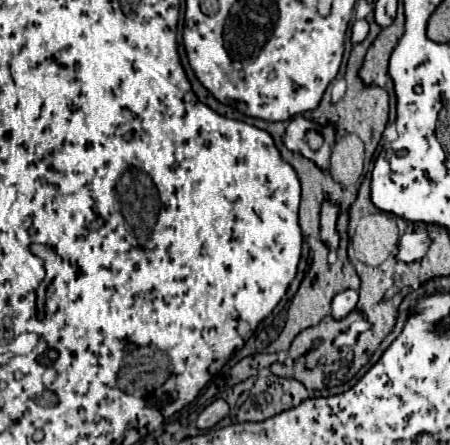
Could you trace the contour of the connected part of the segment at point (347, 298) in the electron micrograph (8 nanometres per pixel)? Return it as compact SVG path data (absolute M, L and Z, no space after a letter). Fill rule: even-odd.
M342 290L342 292L336 294L334 300L332 300L332 316L334 316L336 320L344 318L350 310L354 310L356 302L358 302L358 292L356 292L356 290Z

